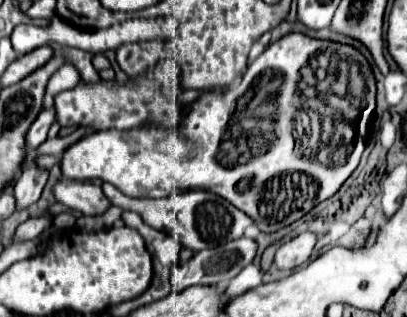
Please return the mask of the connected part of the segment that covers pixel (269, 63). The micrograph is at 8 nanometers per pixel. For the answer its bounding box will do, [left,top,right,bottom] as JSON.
[61,34,365,232]

